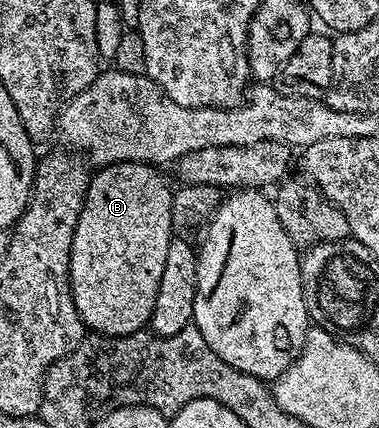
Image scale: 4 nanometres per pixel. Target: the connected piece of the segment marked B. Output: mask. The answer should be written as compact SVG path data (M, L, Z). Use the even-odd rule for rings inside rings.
M107 164L99 167L90 177L90 185L84 198L84 206L80 210L80 218L76 222L76 230L72 234L72 250L70 251L70 293L74 305L82 321L91 333L108 337L130 336L133 332L141 332L149 325L152 306L156 306L156 290L160 290L160 274L164 274L164 258L168 258L168 242L176 225L172 218L171 185L166 185L166 180L161 176L159 169L153 164Z

